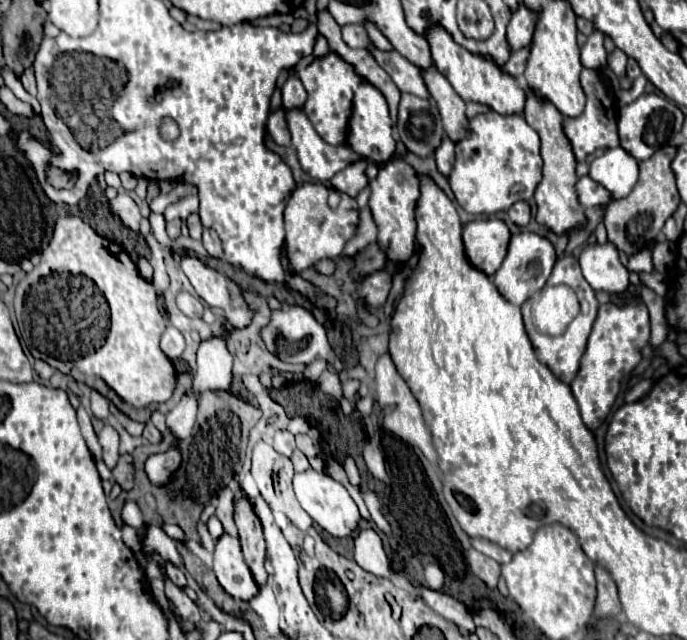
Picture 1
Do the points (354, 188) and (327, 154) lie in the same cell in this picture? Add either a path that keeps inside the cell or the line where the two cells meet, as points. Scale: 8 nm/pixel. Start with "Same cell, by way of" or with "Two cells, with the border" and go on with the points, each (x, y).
Two cells, with the border (330, 184), (332, 178), (338, 172), (345, 170), (350, 164), (352, 164), (352, 162), (358, 161), (359, 159), (361, 159), (361, 157)

